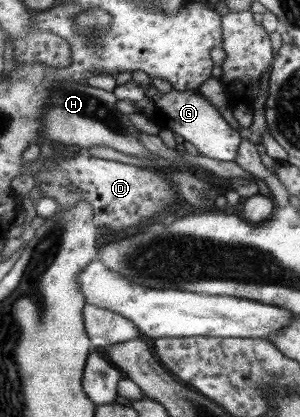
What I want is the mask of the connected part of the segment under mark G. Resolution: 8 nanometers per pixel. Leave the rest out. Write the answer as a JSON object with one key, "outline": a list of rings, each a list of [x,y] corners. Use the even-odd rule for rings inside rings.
{"outline":[[[130,80],[113,89],[115,95],[124,101],[130,101],[138,112],[148,117],[152,123],[156,123],[161,129],[172,129],[173,133],[181,135],[185,141],[189,141],[196,147],[200,155],[206,155],[210,159],[218,161],[234,161],[236,151],[239,151],[240,134],[234,131],[226,119],[204,99],[196,90],[178,91],[174,88],[168,93],[161,93],[154,86],[144,88],[136,81]]]}

